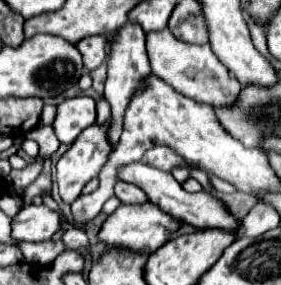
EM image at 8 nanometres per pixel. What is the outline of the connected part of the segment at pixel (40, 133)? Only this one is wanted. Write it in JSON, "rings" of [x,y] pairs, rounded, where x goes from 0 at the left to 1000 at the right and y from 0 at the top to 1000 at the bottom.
{"rings":[[[149,432],[128,439],[128,453],[100,460],[100,467],[93,467],[93,488],[121,488],[121,495],[142,509],[142,544],[149,544],[157,558],[171,558],[171,551],[178,551],[185,537],[199,537],[206,516],[214,516],[214,495],[206,495],[192,453],[171,446],[171,439],[149,439]]]}

